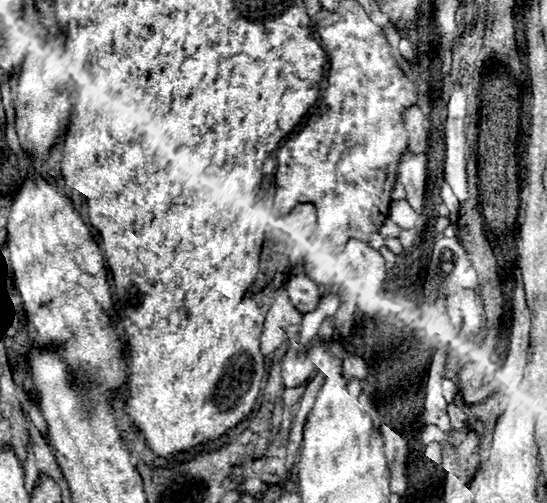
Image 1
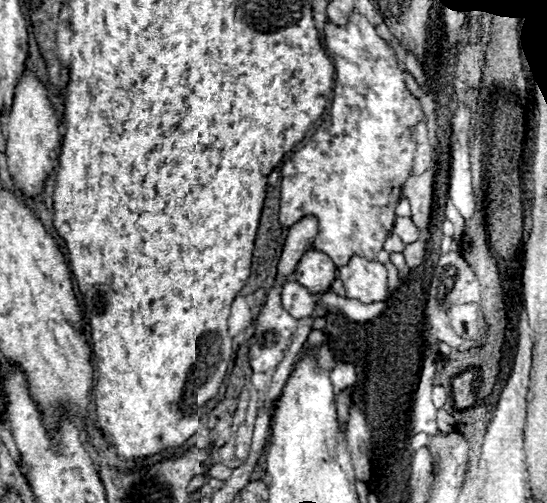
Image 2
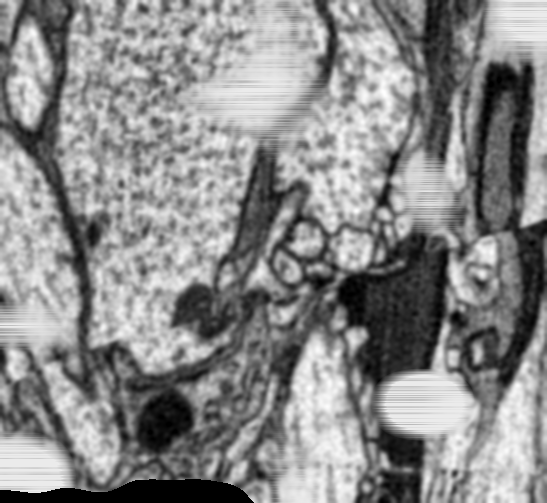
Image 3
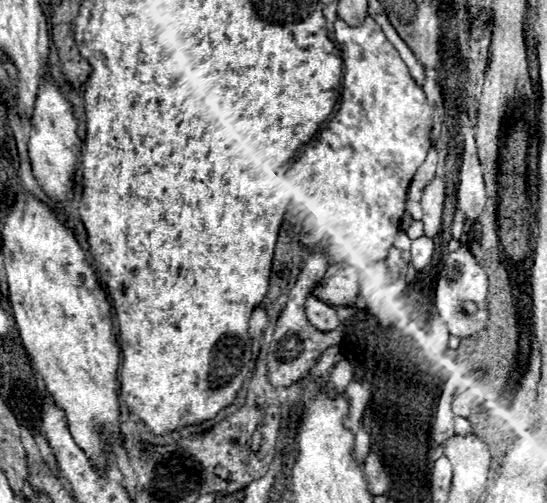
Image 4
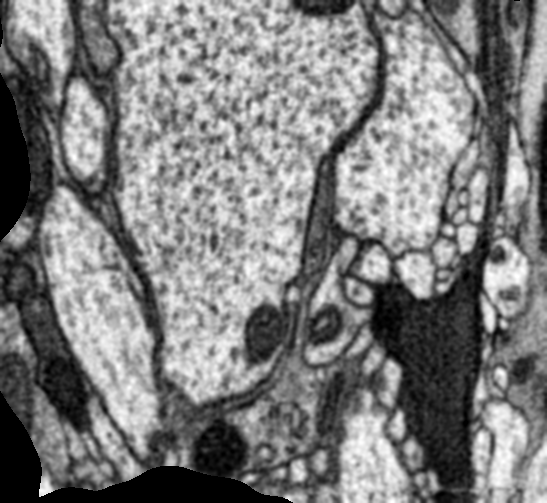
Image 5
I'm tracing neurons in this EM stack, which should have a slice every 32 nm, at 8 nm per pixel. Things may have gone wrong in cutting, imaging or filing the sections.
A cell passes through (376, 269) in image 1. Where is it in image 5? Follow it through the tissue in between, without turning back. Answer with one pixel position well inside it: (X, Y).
(417, 270)

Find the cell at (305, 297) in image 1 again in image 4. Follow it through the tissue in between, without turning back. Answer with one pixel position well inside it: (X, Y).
(323, 316)

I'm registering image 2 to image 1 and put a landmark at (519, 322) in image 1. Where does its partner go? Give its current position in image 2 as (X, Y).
(522, 336)

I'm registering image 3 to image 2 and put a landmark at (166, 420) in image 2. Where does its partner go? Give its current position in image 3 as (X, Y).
(184, 344)

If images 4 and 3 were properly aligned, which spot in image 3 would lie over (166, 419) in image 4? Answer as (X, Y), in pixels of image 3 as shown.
(159, 357)

